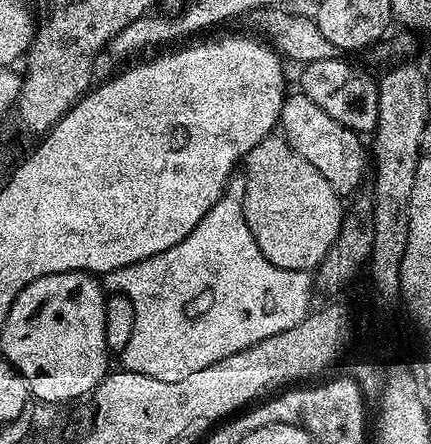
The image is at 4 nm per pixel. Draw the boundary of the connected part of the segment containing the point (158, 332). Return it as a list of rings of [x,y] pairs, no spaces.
[[[245,175],[231,176],[216,206],[204,214],[200,226],[196,226],[184,242],[176,242],[172,250],[164,250],[159,256],[105,273],[105,287],[128,297],[132,310],[136,310],[132,338],[128,338],[128,346],[120,354],[125,371],[176,382],[188,378],[188,374],[196,374],[196,370],[204,370],[204,366],[212,366],[212,362],[220,362],[220,358],[228,358],[228,354],[236,354],[264,338],[272,338],[272,334],[296,326],[311,311],[311,273],[272,266],[272,262],[260,254],[260,246],[256,246],[256,238],[252,238],[252,230],[248,230],[244,218],[245,197]]]

